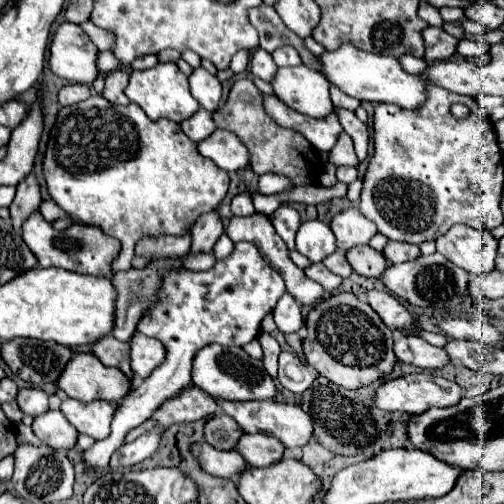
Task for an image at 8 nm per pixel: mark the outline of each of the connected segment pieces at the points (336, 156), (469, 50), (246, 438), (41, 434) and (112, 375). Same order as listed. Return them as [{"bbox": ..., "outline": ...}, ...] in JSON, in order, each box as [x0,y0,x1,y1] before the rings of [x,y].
[{"bbox":[329,132,359,166],"outline":[[[347,132],[339,134],[339,140],[337,140],[335,148],[329,152],[329,160],[335,166],[343,166],[343,164],[357,166],[359,164],[357,156],[355,156],[355,150],[353,150],[353,140],[351,140],[351,136]]]},{"bbox":[457,40,489,58],"outline":[[[461,40],[457,44],[457,52],[465,58],[479,58],[481,54],[485,54],[489,50],[489,46],[485,42],[479,42],[479,40]]]},{"bbox":[233,434,285,468],"outline":[[[243,434],[233,450],[237,450],[247,460],[249,466],[259,466],[259,468],[271,466],[273,462],[281,460],[285,452],[279,440],[265,434]]]},{"bbox":[33,410,79,450],"outline":[[[49,410],[47,414],[33,420],[33,432],[35,436],[51,448],[63,448],[71,450],[77,444],[79,432],[67,422],[67,418],[61,414],[61,410]]]},{"bbox":[55,352,129,402],"outline":[[[77,352],[55,382],[69,398],[83,402],[109,400],[119,402],[129,390],[129,378],[119,368],[107,368],[91,352]]]}]

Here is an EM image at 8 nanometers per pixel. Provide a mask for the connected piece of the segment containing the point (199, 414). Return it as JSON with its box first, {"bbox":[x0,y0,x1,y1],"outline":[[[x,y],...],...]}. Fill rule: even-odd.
{"bbox":[151,386,219,426],"outline":[[[189,386],[171,402],[165,402],[163,408],[159,408],[151,418],[167,426],[173,422],[193,422],[197,418],[211,418],[217,412],[219,408],[211,394],[197,386]]]}

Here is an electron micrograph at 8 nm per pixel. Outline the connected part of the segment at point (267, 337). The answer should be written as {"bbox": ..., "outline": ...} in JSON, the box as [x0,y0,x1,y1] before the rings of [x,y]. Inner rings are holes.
{"bbox":[257,332,281,378],"outline":[[[261,332],[257,340],[261,342],[261,348],[263,348],[263,364],[265,364],[265,370],[267,370],[273,378],[277,378],[277,358],[279,358],[279,354],[281,354],[279,342],[277,342],[269,332]]]}

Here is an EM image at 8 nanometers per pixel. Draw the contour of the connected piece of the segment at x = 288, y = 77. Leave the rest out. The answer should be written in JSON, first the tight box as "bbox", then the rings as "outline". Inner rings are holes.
{"bbox":[271,64,333,118],"outline":[[[303,64],[295,68],[279,68],[271,86],[279,100],[301,114],[323,118],[333,110],[327,78]]]}

